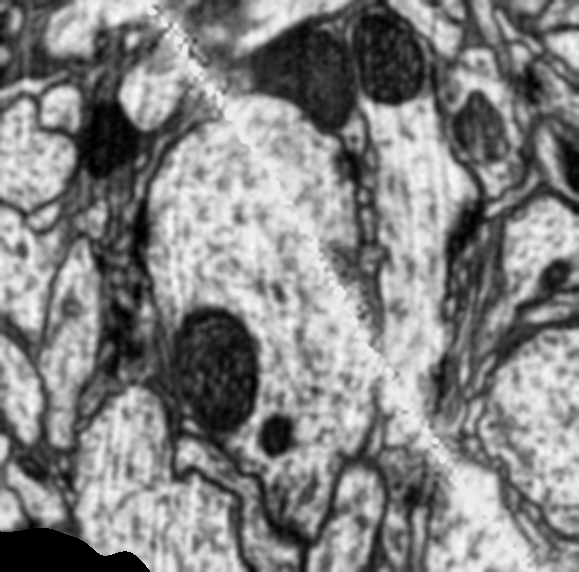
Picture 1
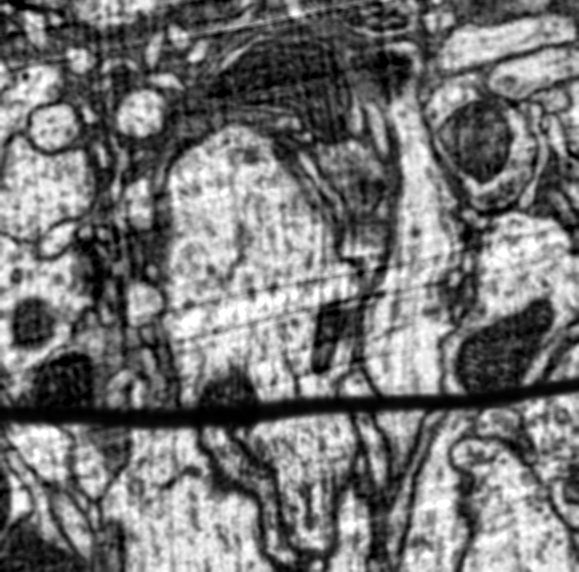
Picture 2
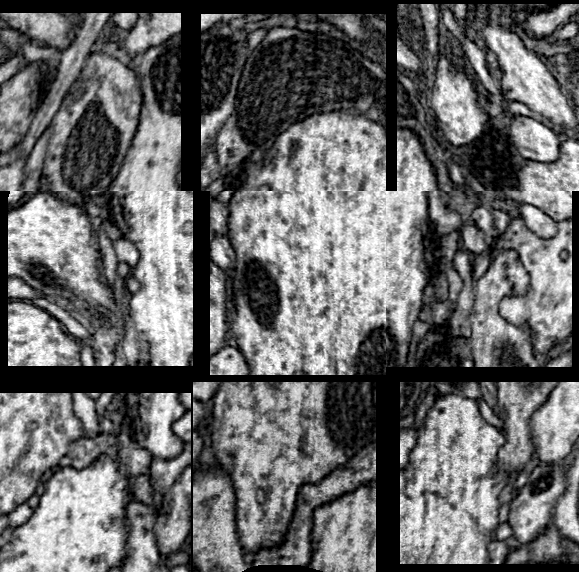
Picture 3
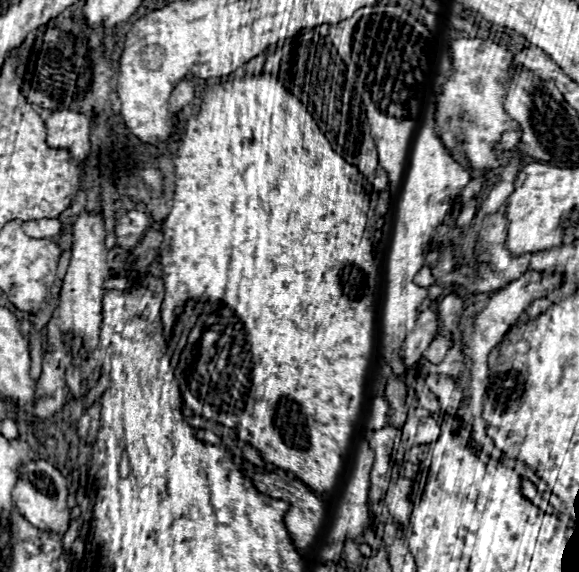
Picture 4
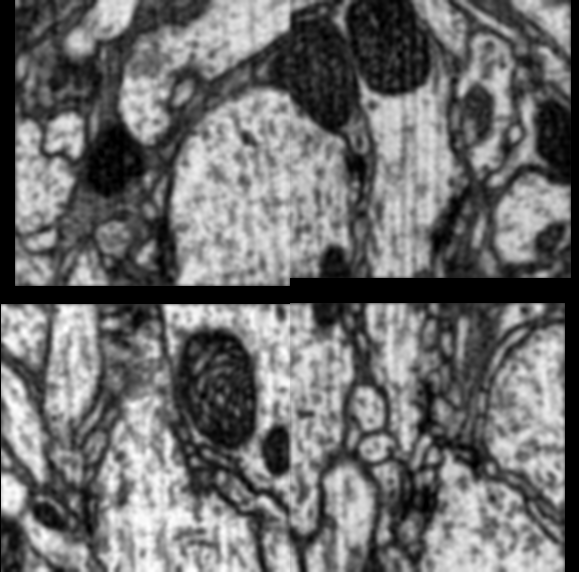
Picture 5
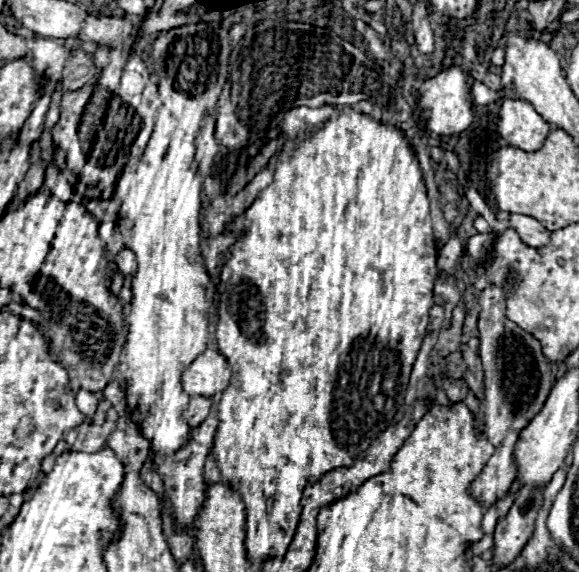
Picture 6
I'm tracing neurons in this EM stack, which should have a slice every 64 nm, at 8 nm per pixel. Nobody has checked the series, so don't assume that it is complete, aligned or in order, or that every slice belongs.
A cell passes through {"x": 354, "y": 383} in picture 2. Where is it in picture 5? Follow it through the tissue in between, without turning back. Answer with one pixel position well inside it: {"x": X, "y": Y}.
{"x": 366, "y": 404}

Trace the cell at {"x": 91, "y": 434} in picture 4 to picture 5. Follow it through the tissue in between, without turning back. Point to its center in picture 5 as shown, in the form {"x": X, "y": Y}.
{"x": 94, "y": 448}

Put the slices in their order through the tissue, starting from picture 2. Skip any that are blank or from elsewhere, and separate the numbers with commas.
2, 6, 3, 1, 5, 4

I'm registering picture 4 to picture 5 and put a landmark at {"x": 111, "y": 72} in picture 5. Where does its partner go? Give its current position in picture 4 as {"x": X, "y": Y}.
{"x": 108, "y": 66}

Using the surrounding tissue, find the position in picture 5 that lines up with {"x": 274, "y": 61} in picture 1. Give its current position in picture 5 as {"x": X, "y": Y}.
{"x": 276, "y": 60}

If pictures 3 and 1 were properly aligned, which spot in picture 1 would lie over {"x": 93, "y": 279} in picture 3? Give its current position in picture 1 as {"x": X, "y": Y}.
{"x": 488, "y": 294}

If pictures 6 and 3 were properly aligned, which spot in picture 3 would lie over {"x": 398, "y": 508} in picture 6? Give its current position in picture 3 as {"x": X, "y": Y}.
{"x": 416, "y": 500}

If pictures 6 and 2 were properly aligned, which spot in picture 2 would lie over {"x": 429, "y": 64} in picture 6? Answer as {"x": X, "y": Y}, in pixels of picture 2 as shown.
{"x": 150, "y": 70}

